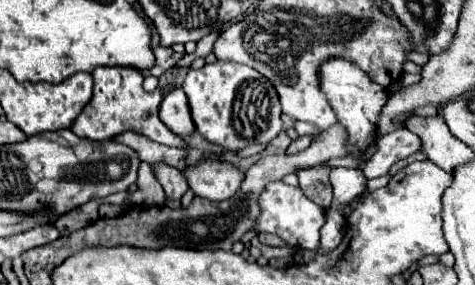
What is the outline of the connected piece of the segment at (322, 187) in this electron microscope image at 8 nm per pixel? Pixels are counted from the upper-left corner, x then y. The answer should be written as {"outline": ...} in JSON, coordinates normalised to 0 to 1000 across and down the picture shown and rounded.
{"outline":[[[657,586],[657,593],[627,600],[627,635],[632,635],[632,663],[661,712],[678,719],[682,733],[695,726],[695,712],[699,712],[699,656],[686,642],[691,607],[682,600],[682,586]]]}

